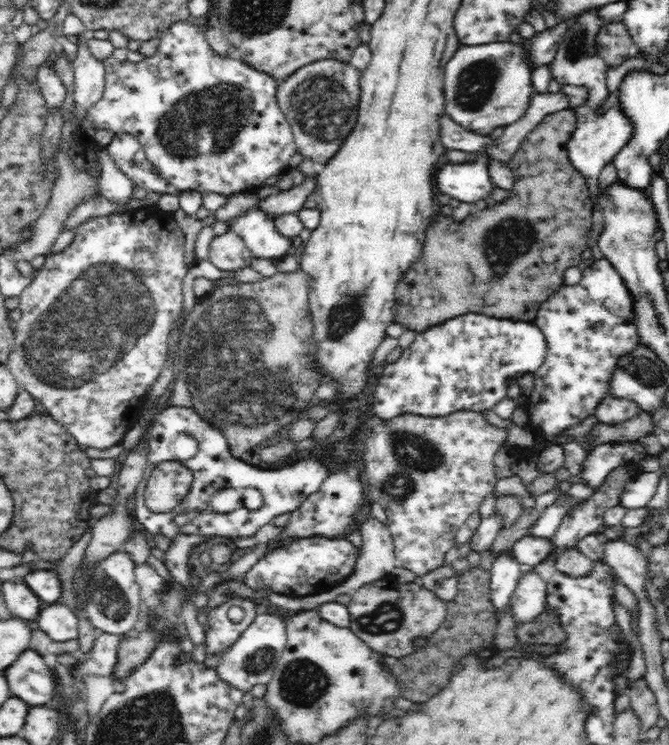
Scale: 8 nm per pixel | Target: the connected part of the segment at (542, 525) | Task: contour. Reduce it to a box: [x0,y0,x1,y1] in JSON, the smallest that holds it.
[527,493,574,539]

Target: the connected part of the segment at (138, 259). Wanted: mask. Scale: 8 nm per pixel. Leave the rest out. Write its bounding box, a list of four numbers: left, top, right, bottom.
[6,206,188,450]

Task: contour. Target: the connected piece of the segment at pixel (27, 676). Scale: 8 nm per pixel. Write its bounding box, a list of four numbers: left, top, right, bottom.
[6,650,56,706]

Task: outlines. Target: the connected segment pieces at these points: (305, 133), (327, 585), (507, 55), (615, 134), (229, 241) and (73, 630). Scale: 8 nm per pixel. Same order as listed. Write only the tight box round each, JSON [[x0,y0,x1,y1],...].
[[276,57,361,164],[241,535,360,597],[445,41,532,135],[567,104,635,211],[209,231,252,271],[37,604,78,642]]

